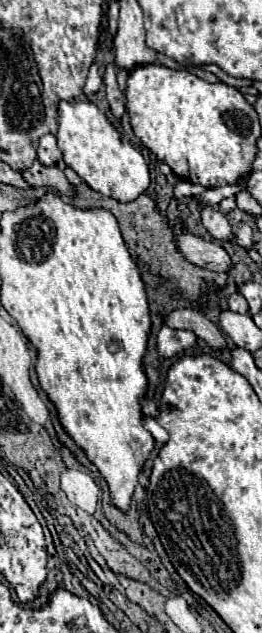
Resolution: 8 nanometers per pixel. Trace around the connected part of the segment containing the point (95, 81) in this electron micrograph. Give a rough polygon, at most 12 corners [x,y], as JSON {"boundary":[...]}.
{"boundary":[[91,65],[85,83],[85,95],[95,93],[103,79],[99,75],[99,65]]}

